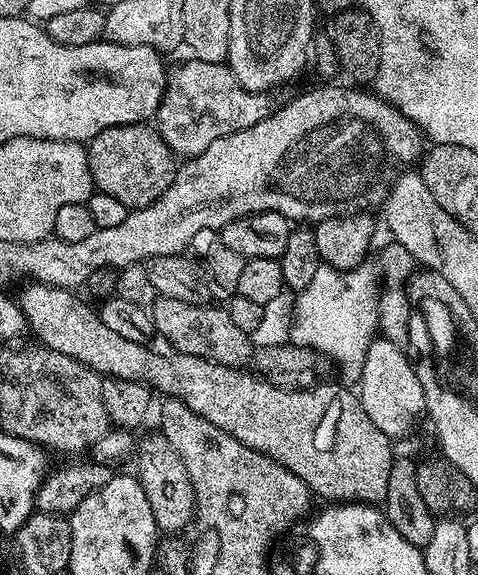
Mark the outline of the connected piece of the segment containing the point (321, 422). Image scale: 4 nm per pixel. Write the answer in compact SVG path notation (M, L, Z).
M27 281L17 294L19 308L23 310L23 318L26 326L35 333L42 346L61 353L69 361L75 359L100 371L100 376L114 379L129 379L138 383L145 383L160 396L173 399L183 399L195 413L205 417L207 421L213 421L219 429L225 429L231 437L237 437L251 449L257 449L257 453L265 453L273 457L289 473L297 473L301 481L310 489L312 496L319 495L323 501L342 501L344 503L370 503L379 505L387 498L389 489L389 469L393 462L391 447L393 440L377 425L373 425L369 413L361 405L358 394L351 391L342 382L323 383L316 382L315 386L305 391L290 391L281 389L269 381L260 379L258 375L247 369L230 367L209 361L205 357L187 356L178 353L162 355L154 351L147 343L129 341L102 321L98 310L92 308L74 290L65 287L50 287L47 283Z

